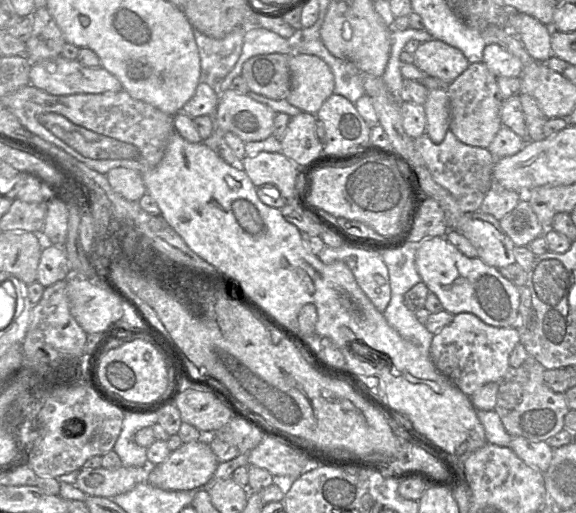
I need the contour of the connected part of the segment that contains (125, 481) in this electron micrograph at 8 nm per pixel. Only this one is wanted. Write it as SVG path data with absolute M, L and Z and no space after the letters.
M148 466L82 468L74 485L88 496L113 497L131 490L138 483L147 482Z

